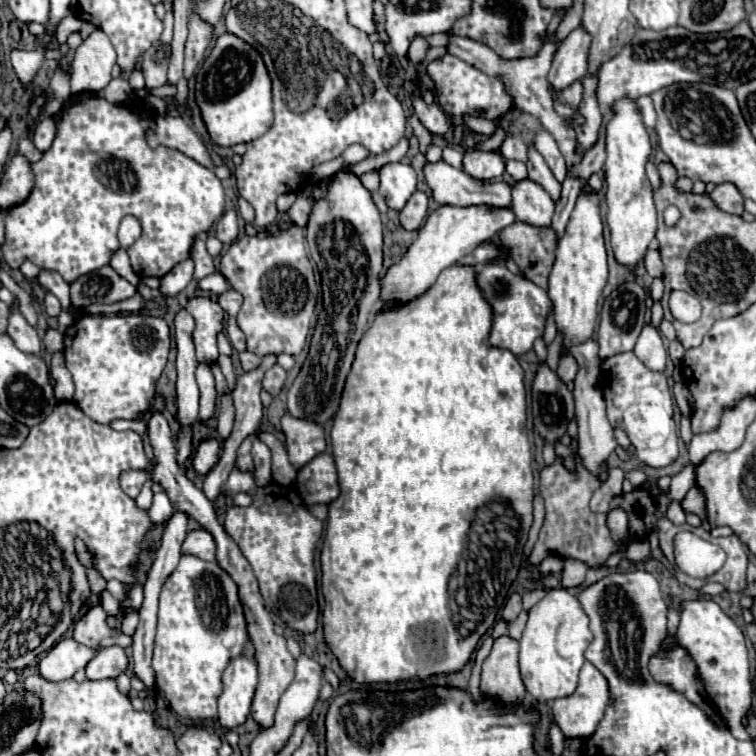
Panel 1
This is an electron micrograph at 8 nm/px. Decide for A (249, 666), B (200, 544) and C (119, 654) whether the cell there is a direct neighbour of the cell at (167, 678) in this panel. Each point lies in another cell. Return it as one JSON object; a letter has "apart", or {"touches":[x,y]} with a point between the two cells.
{"A":{"touches":[222,684]},"B":{"touches":[198,557]},"C":"apart"}

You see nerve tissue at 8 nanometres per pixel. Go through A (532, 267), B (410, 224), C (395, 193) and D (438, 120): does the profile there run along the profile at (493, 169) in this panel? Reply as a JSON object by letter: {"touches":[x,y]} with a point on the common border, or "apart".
{"A":"apart","B":"apart","C":"apart","D":"apart"}

